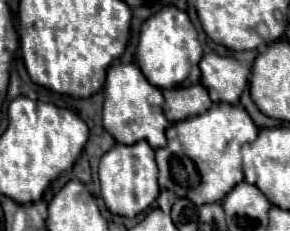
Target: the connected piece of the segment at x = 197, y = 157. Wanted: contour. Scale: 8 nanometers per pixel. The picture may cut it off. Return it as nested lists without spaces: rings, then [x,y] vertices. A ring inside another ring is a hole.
[[[214,103],[206,113],[198,115],[198,117],[190,117],[186,121],[172,123],[166,129],[168,145],[156,151],[156,163],[160,169],[160,175],[158,175],[160,187],[172,189],[178,197],[188,197],[196,205],[222,201],[226,197],[226,193],[230,193],[230,189],[244,179],[240,147],[248,141],[254,141],[256,135],[258,135],[258,127],[254,125],[254,121],[250,119],[250,115],[246,113],[246,109],[242,105]],[[164,163],[168,163],[168,167],[174,167],[174,165],[182,167],[180,171],[184,173],[184,177],[178,179],[180,177],[178,169],[174,169],[174,171],[168,169],[168,173],[162,171]],[[192,169],[196,171],[196,177],[190,175]]]

